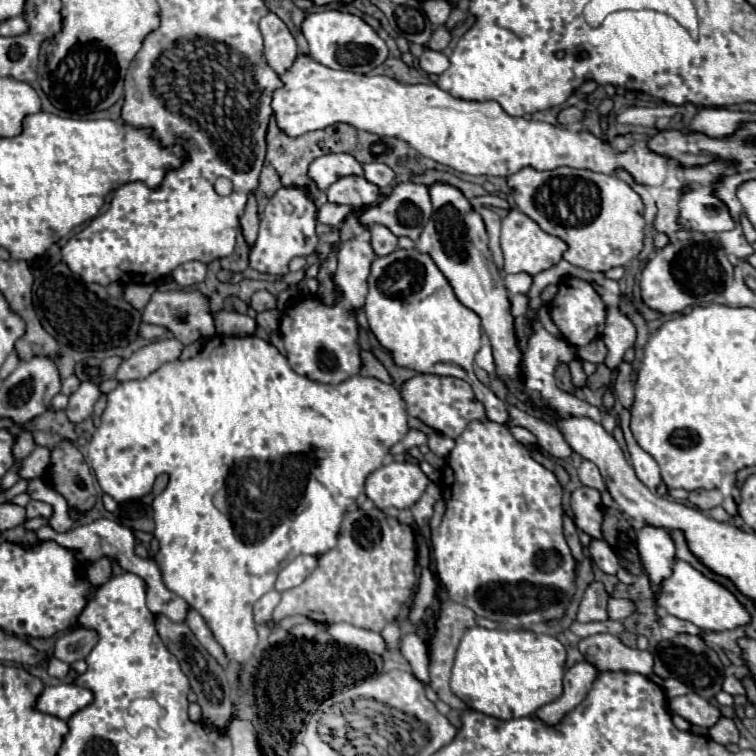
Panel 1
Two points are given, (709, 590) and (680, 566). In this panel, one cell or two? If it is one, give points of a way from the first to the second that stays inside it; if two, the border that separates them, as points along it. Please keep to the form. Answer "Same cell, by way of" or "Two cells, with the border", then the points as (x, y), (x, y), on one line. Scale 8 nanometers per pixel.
Same cell, by way of (695, 579)

